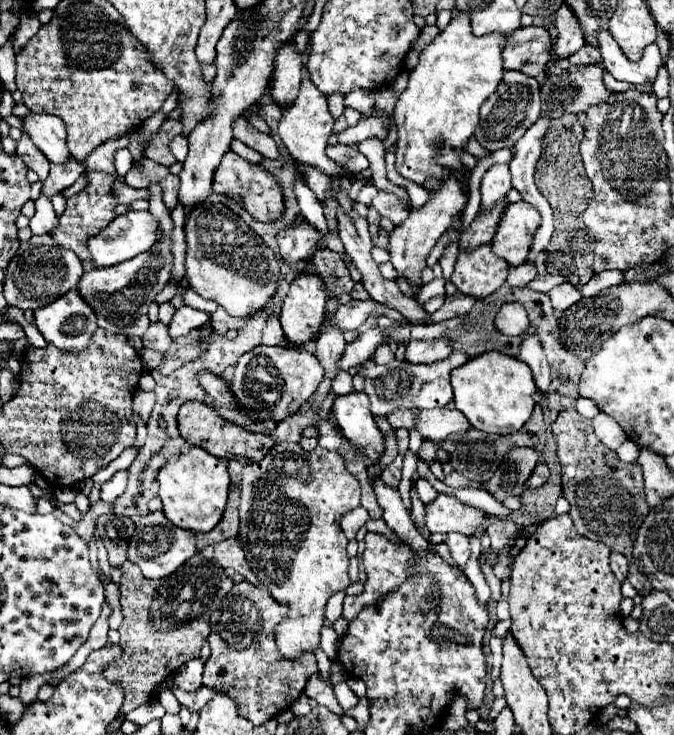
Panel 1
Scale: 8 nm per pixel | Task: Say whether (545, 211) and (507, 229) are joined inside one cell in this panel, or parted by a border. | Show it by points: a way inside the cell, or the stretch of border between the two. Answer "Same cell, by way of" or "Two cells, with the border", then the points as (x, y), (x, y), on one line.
Two cells, with the border (523, 199), (528, 204), (534, 206), (541, 216), (541, 224), (535, 235), (527, 261)

